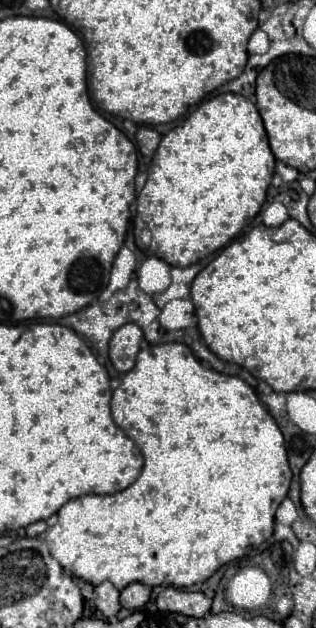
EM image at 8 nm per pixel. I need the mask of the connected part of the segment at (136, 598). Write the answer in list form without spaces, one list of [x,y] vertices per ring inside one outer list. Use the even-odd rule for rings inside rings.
[[[133,582],[133,584],[129,584],[127,588],[121,590],[121,606],[137,610],[149,600],[149,596],[151,596],[151,588],[149,586],[145,586],[141,582]]]

